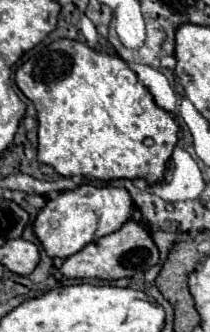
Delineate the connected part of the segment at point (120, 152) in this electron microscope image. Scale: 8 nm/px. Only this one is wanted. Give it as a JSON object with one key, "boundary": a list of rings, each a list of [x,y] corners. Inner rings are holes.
{"boundary":[[[58,39],[36,49],[18,69],[16,85],[36,105],[38,111],[38,162],[52,165],[60,175],[84,175],[100,181],[112,179],[146,179],[156,183],[166,171],[172,149],[178,143],[178,125],[174,117],[160,109],[136,73],[120,57],[98,53],[88,45],[72,39]],[[152,139],[152,145],[144,141]]]}

